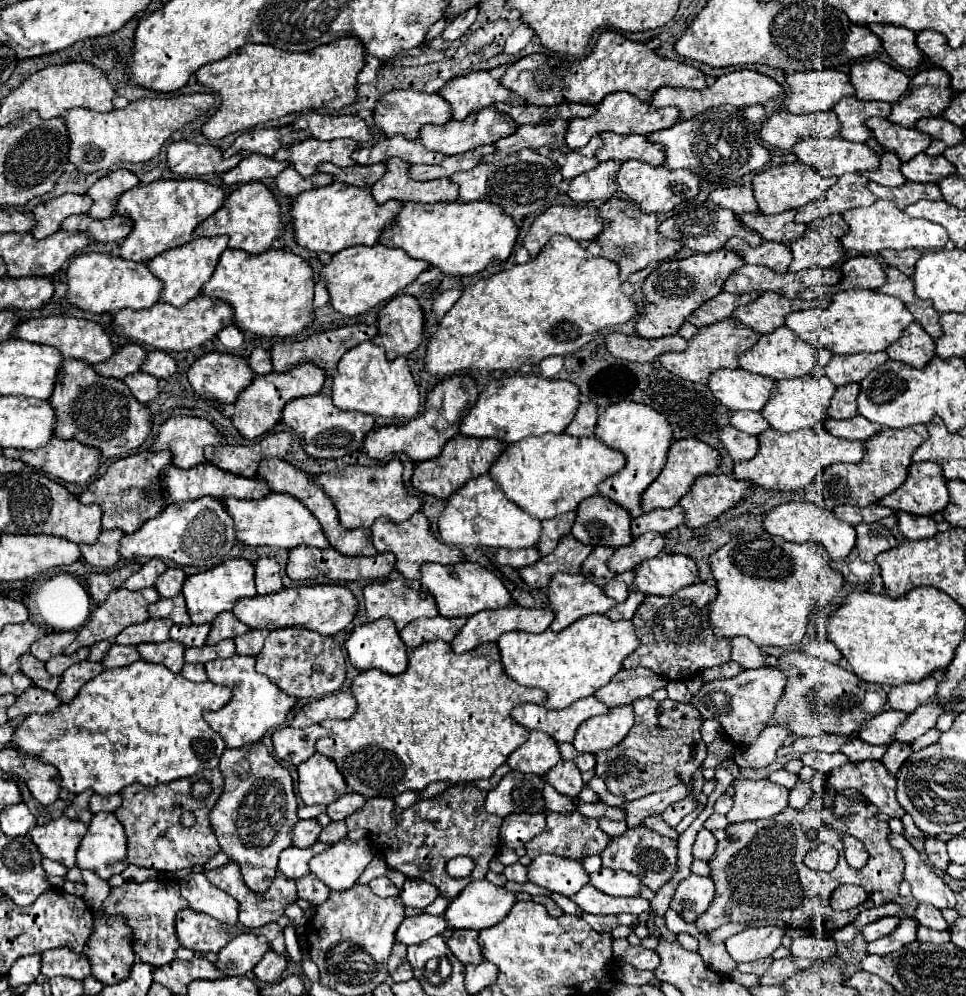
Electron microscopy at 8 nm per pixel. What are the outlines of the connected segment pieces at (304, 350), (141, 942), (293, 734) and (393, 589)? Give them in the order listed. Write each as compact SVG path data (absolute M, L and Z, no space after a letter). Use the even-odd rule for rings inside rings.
M353 324L353 326L343 326L343 328L337 328L337 330L327 330L327 332L317 332L305 340L299 340L299 342L281 342L281 344L275 344L271 348L271 362L273 362L273 370L275 372L287 372L303 362L311 362L315 366L319 366L321 370L327 370L327 372L333 372L337 368L337 362L341 360L341 356L365 342L365 340L373 340L375 336L379 334L377 326L369 326L369 324Z
M127 880L119 888L113 888L111 896L103 902L103 910L107 914L119 914L127 920L135 934L133 952L137 960L147 962L153 968L159 968L175 958L175 950L179 948L175 936L175 914L187 906L187 900L183 900L183 896L179 894L179 884L169 880L153 880L143 884Z
M285 726L275 730L271 740L273 740L273 750L281 760L299 766L311 754L315 754L315 742L319 736L327 736L327 730L321 726L309 726L299 730Z
M371 582L363 588L365 598L365 610L367 620L379 620L379 618L391 618L401 630L409 622L417 618L433 618L437 616L435 602L431 596L425 600L419 596L419 582Z

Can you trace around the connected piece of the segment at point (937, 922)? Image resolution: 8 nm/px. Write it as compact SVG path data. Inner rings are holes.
M921 904L917 910L915 910L915 918L919 924L927 926L927 928L933 928L933 930L947 930L949 924L945 922L945 918L941 916L941 912L937 908L931 908L927 904Z

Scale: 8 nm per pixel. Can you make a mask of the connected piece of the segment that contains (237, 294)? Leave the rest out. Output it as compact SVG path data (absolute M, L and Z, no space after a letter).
M227 248L201 292L211 298L225 300L233 306L235 326L257 336L295 336L313 322L313 272L297 254L283 250L267 250L263 254L247 254Z

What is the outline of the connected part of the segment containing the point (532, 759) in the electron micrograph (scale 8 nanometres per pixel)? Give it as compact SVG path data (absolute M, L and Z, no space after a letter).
M531 730L529 740L525 744L521 744L507 758L507 766L511 770L533 772L533 774L545 776L545 772L549 772L549 768L553 768L559 760L561 760L561 756L559 756L557 742L551 736L547 736L545 732Z

